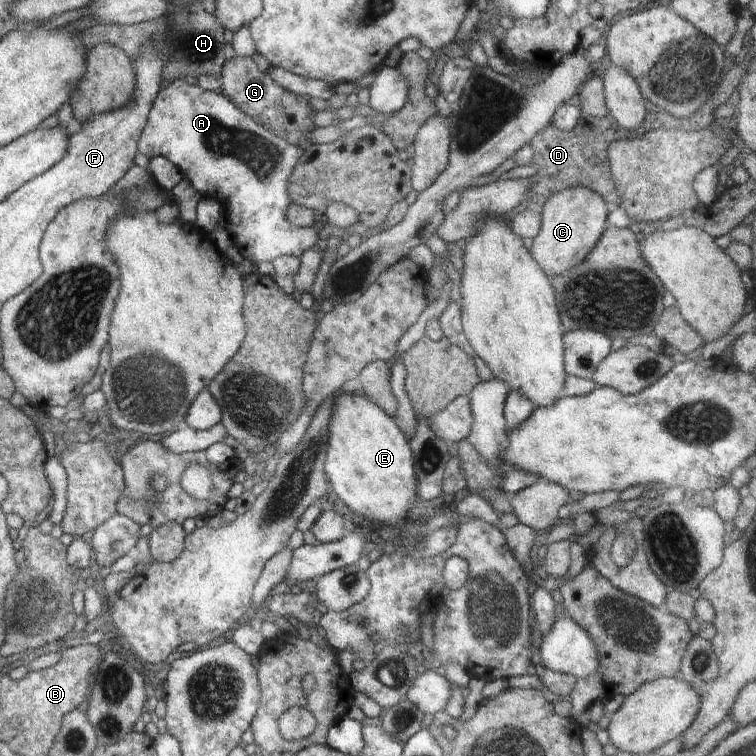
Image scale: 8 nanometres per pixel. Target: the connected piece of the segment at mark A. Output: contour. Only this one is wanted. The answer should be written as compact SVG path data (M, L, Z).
M182 79L165 83L154 100L146 127L138 140L137 152L147 157L162 156L172 162L181 176L193 187L196 193L214 198L222 207L230 232L240 255L255 265L262 261L272 262L282 255L302 256L314 245L322 245L324 233L319 228L300 227L288 222L286 213L292 200L288 190L288 178L294 170L304 148L294 146L272 134L262 125L239 110L222 93L209 92L199 85L190 85Z

